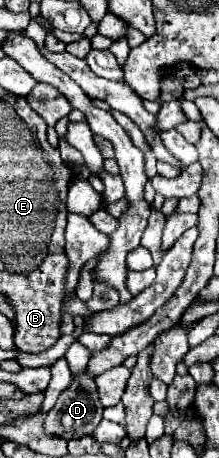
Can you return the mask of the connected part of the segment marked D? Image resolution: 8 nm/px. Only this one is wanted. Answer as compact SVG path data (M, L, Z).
M81 370L77 376L73 376L71 386L63 390L63 394L59 394L57 404L47 412L45 432L51 436L59 436L63 440L91 436L101 422L101 414L103 414L103 404L99 402L99 394L95 390L95 378L87 370Z

